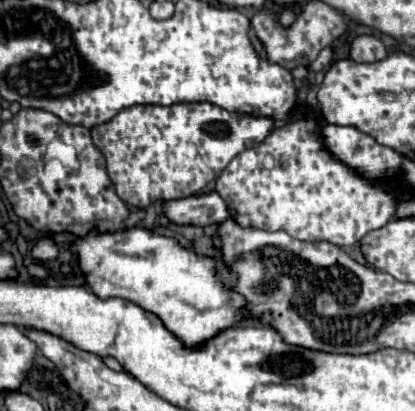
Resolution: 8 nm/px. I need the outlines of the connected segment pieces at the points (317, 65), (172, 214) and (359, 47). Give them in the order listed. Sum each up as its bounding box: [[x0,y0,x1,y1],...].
[[312,48,334,70],[162,190,230,226],[350,34,386,62]]

